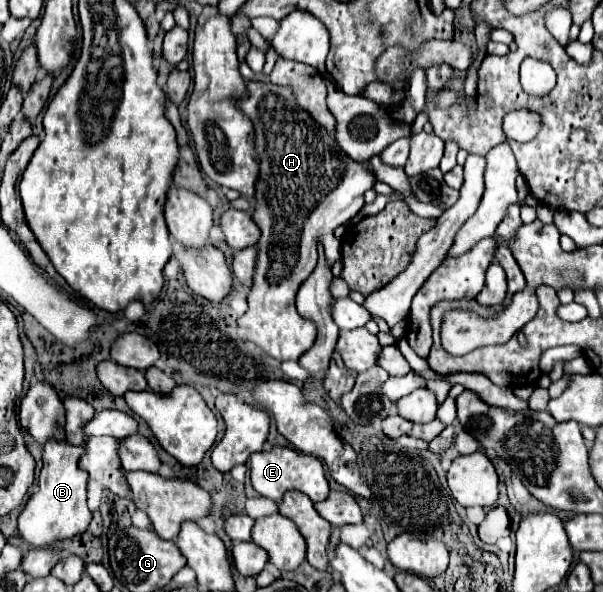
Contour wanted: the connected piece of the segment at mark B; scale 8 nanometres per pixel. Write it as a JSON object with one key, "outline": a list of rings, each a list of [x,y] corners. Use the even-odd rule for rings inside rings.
{"outline":[[[50,438],[44,444],[44,456],[42,456],[44,466],[38,478],[38,492],[30,496],[18,518],[20,536],[32,546],[52,546],[58,540],[74,538],[76,534],[86,532],[92,520],[92,512],[88,510],[86,504],[88,474],[78,468],[78,458],[84,452],[86,452],[84,448],[72,446],[66,440],[58,442],[56,438]]]}

